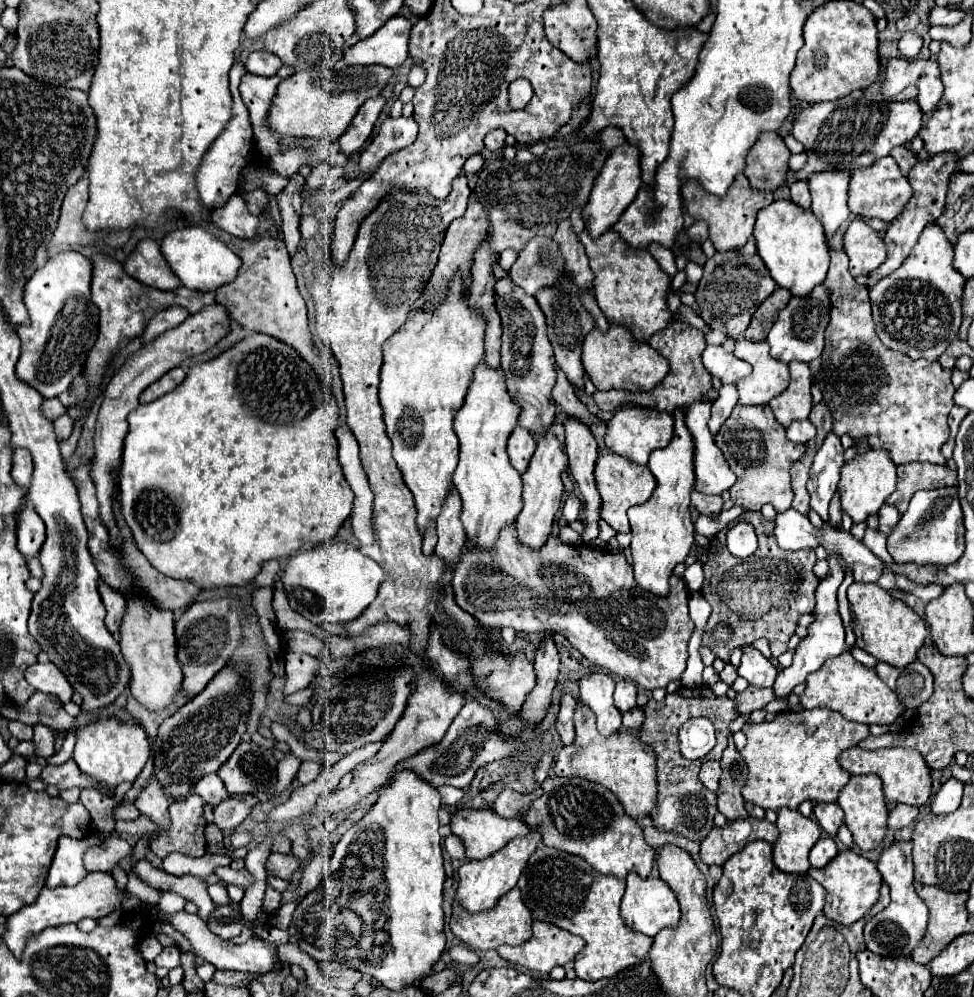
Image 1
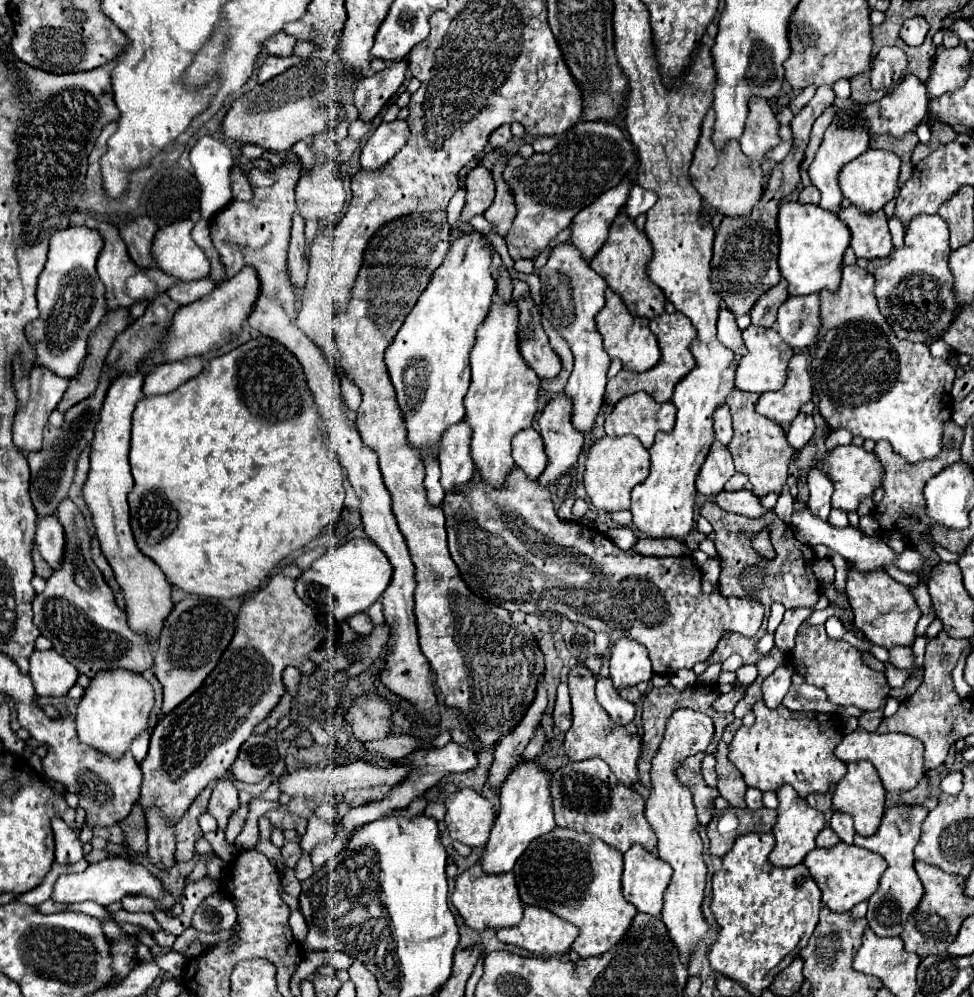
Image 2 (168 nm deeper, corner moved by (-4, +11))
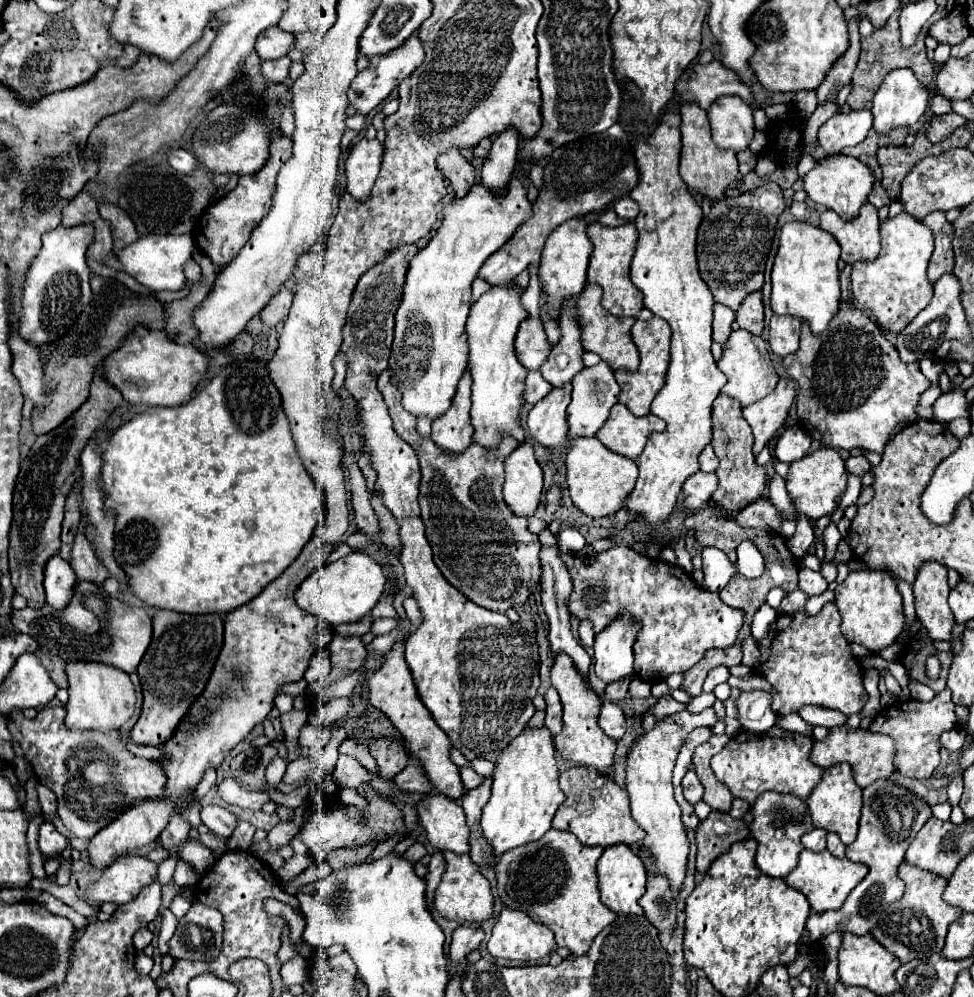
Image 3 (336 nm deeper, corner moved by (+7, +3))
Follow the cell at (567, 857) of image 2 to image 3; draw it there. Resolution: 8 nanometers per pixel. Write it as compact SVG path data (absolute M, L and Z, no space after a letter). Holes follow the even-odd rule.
M551 828L541 840L517 846L499 858L495 866L499 898L505 906L523 910L535 922L545 924L555 934L557 946L565 946L571 954L581 956L589 950L597 932L615 920L615 912L599 900L595 866L601 852L601 846L585 846L571 832ZM503 872L507 874L505 884Z

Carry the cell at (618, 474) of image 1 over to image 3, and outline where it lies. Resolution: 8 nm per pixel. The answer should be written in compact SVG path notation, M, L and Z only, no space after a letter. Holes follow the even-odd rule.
M573 438L567 446L567 488L573 500L573 506L581 512L601 518L615 514L637 480L637 464L625 456L617 456L615 452L607 450L599 438Z

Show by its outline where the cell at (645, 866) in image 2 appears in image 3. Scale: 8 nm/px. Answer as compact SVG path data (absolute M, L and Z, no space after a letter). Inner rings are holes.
M613 844L607 846L597 860L597 878L599 878L599 892L601 902L619 914L643 914L637 900L645 892L645 868L639 856L625 844Z

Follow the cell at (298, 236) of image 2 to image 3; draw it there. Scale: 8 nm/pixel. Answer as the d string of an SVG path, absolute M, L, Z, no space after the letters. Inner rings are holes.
M281 288L279 294L275 294L275 296L269 300L269 304L261 310L261 320L263 320L263 324L267 324L269 328L277 326L277 324L289 314L291 300L293 300L293 294L291 294L287 288Z

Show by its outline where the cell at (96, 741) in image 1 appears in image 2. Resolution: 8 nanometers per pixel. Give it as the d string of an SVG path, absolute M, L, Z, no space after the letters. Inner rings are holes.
M104 672L104 676L96 676L96 680L92 680L92 684L88 686L78 704L76 714L78 740L112 760L120 760L130 750L132 740L150 730L148 718L152 706L154 706L152 686L140 674Z

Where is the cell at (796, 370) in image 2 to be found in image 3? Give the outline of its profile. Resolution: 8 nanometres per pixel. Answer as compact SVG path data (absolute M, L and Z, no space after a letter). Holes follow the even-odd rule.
M783 378L779 380L777 388L769 396L743 408L743 416L753 428L755 456L763 450L763 446L771 440L771 436L781 428L781 424L785 422L789 414L793 400L795 400L795 384L793 380Z

